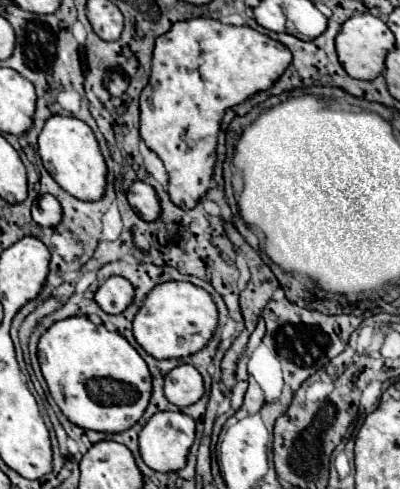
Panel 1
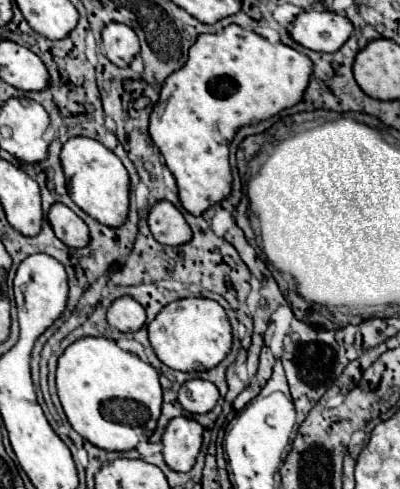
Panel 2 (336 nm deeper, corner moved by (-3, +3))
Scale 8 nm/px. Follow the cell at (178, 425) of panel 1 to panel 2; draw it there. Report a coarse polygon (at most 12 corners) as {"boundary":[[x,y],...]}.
{"boundary":[[173,418],[163,434],[169,468],[189,472],[201,450],[203,426]]}

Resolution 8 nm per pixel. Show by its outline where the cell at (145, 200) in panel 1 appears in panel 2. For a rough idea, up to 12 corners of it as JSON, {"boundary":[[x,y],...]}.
{"boundary":[[167,200],[149,212],[149,228],[159,244],[191,240],[183,214]]}

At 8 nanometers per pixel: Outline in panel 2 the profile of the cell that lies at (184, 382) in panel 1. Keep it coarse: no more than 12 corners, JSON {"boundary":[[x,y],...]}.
{"boundary":[[189,380],[179,404],[191,414],[207,414],[219,390],[207,380]]}

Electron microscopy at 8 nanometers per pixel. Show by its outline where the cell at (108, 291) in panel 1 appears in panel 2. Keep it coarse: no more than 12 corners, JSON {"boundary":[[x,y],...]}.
{"boundary":[[131,296],[115,300],[107,322],[119,332],[137,332],[147,316]]}

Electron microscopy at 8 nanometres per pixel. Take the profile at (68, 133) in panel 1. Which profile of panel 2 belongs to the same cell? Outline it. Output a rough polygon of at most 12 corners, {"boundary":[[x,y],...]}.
{"boundary":[[93,138],[61,152],[71,200],[117,228],[129,212],[129,174]]}

